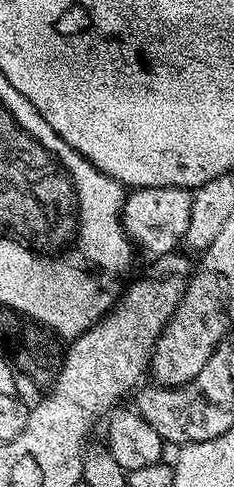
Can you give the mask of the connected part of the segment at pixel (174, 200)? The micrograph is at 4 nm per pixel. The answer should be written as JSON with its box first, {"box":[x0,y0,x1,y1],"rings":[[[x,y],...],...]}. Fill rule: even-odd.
{"box":[122,187,193,261],"rings":[[[139,187],[131,190],[122,204],[122,228],[131,244],[142,250],[146,261],[177,252],[192,218],[193,194],[185,187]]]}

